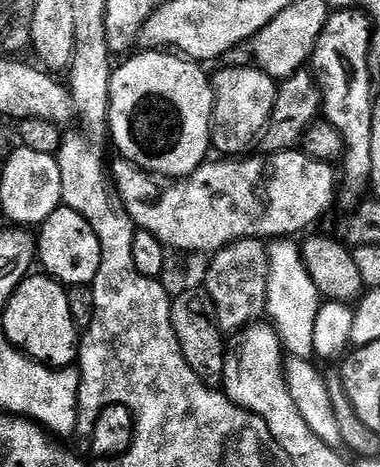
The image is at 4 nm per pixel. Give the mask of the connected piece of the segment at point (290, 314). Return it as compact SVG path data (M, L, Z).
M280 238L272 240L266 245L267 253L267 269L265 275L265 295L264 309L269 314L268 319L271 321L272 327L279 336L279 340L283 344L284 351L291 356L303 356L312 353L312 336L314 322L321 305L321 297L319 291L313 284L311 275L308 274L307 265L302 260L302 251L296 241L289 238Z

